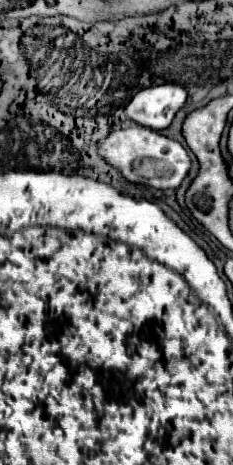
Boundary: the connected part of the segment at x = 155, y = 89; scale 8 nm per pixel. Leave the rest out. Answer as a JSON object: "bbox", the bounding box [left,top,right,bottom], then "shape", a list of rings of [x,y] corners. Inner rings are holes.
{"bbox":[126,84,186,130],"shape":[[[162,84],[138,90],[138,94],[126,106],[126,114],[146,128],[166,130],[186,102],[186,88],[178,84]]]}

